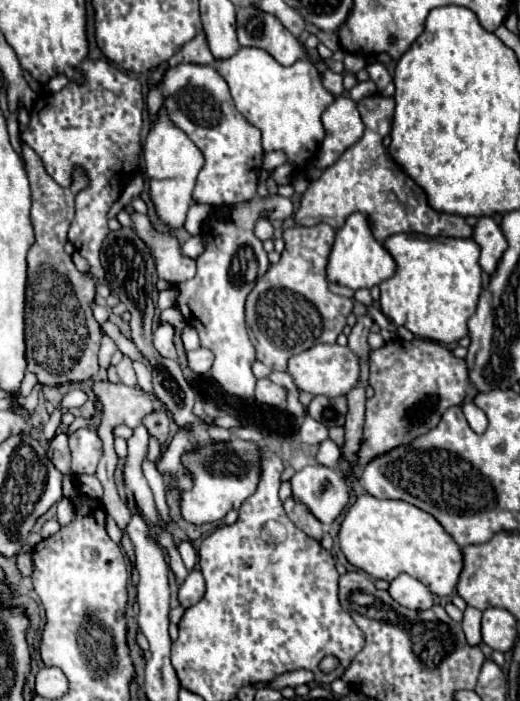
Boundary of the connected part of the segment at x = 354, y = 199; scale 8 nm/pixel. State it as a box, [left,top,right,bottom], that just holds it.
[295,94,473,242]

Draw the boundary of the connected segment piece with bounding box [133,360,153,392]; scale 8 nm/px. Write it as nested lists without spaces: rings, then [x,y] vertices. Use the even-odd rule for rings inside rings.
[[[133,360],[133,368],[137,372],[137,380],[139,380],[139,386],[145,390],[145,392],[153,392],[153,384],[151,384],[151,372],[145,368],[145,364]]]

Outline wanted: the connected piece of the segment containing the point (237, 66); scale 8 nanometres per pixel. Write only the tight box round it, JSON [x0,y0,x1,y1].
[213,48,335,172]

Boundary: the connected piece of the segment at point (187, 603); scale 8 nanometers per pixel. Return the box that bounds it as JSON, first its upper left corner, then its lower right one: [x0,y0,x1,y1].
[179,570,205,608]

